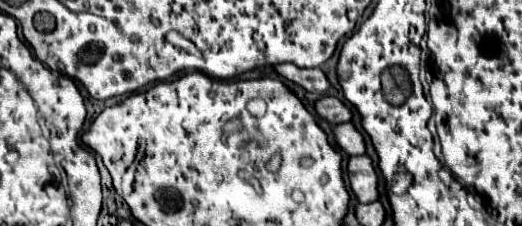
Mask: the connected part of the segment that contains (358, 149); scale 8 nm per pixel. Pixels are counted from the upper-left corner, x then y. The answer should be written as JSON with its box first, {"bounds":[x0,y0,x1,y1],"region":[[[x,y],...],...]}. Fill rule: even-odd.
{"bounds":[335,123,365,155],"region":[[[341,123],[335,127],[335,139],[349,155],[365,155],[365,139],[353,123]]]}

